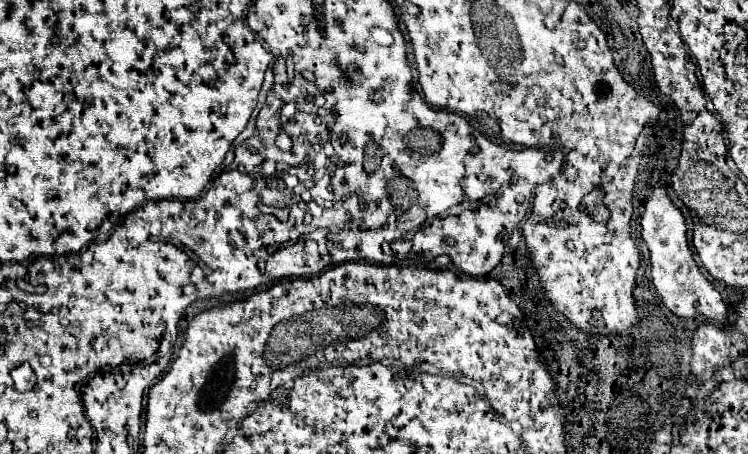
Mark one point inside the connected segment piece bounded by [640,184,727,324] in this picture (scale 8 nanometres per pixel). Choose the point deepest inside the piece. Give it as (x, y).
(676, 276)

